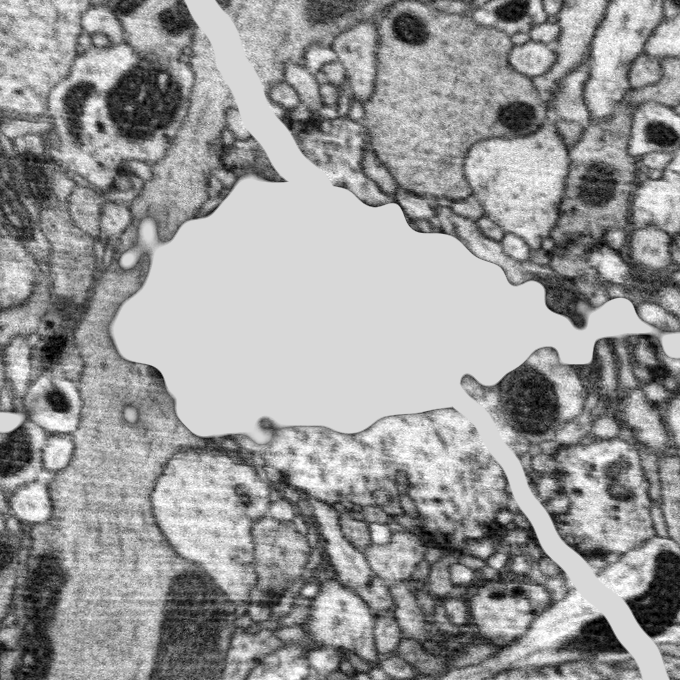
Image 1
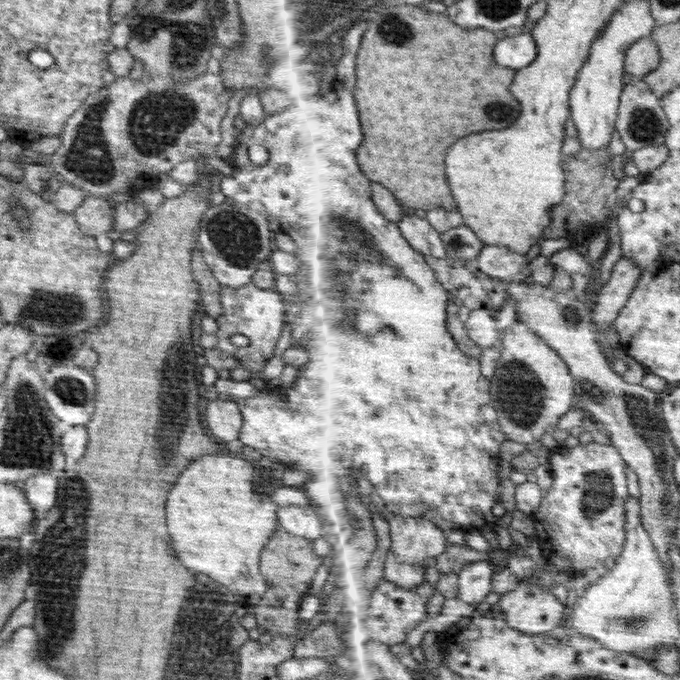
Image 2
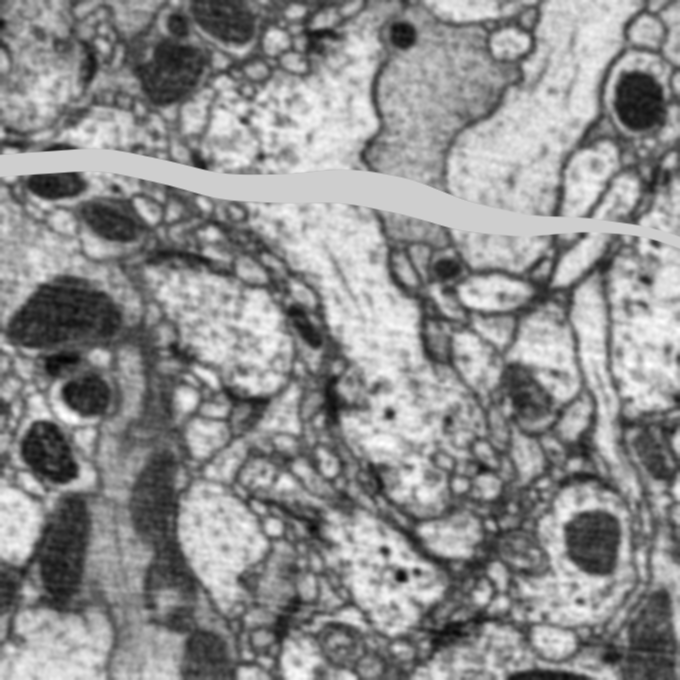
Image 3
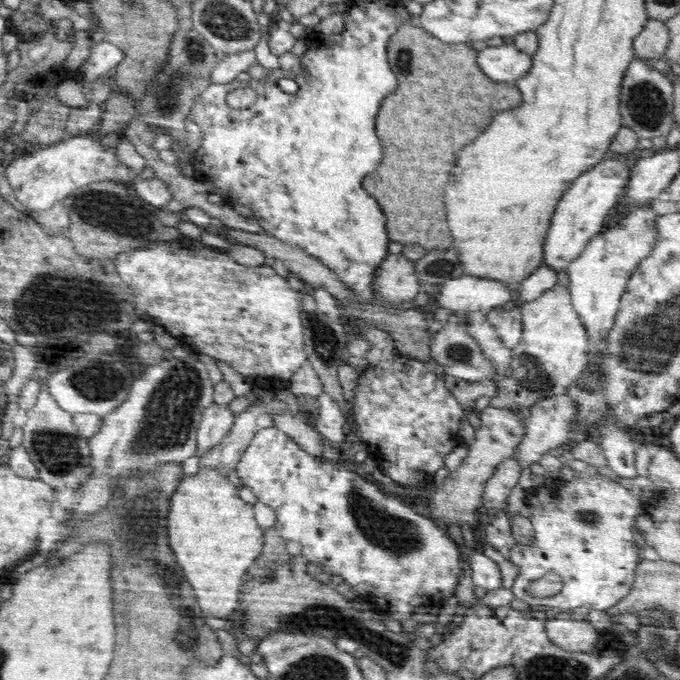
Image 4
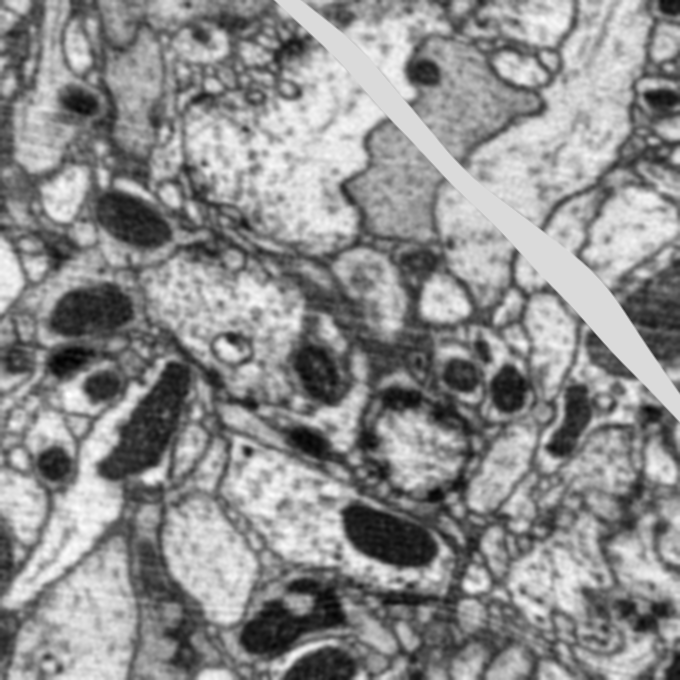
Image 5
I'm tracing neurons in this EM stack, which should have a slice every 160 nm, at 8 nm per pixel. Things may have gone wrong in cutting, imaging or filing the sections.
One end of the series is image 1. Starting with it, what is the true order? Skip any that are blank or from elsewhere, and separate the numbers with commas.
1, 2, 3, 4, 5

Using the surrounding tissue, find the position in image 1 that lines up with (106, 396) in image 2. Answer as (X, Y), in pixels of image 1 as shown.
(96, 402)

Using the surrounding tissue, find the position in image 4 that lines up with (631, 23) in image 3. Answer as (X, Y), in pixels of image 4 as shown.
(636, 38)

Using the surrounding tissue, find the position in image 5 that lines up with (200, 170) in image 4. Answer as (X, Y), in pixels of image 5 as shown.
(191, 177)

